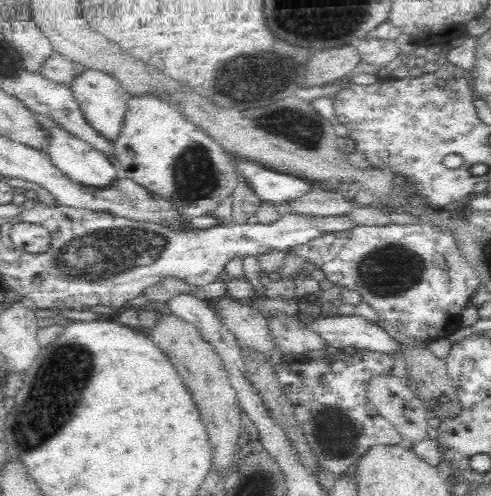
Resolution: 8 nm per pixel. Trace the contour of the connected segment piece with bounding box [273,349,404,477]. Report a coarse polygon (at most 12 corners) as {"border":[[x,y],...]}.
{"border":[[390,354],[273,366],[322,468],[403,436],[366,403]]}

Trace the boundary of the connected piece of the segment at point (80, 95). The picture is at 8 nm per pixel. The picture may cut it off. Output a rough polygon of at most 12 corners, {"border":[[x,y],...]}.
{"border":[[87,70],[71,91],[89,127],[114,144],[129,97],[104,73]]}

